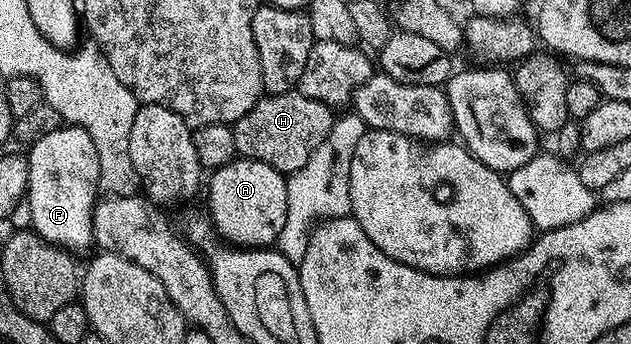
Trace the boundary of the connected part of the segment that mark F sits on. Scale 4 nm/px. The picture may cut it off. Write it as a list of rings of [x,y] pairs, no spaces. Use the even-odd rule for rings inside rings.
[[[62,126],[51,130],[51,134],[43,134],[43,138],[39,138],[27,152],[29,161],[29,191],[27,193],[27,208],[29,204],[29,220],[32,231],[38,232],[42,238],[52,244],[58,244],[60,248],[66,250],[78,250],[77,248],[94,247],[93,242],[93,208],[99,199],[99,154],[95,154],[95,142],[91,138],[91,134],[87,134],[87,130],[75,128],[72,126]]]

